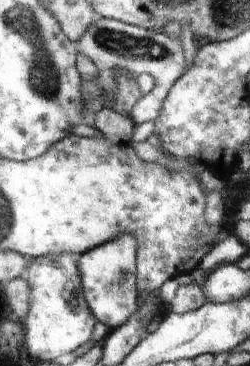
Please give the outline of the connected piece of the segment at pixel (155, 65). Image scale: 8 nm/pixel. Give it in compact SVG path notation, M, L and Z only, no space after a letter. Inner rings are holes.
M98 16L74 44L77 52L89 58L98 70L124 68L134 76L144 73L154 77L155 89L139 99L129 115L137 127L158 119L162 102L170 88L185 72L186 60L181 42L178 39L170 39L165 33L156 32L154 29L144 29Z

